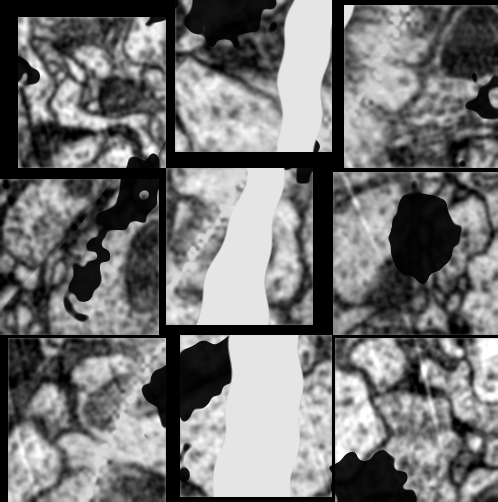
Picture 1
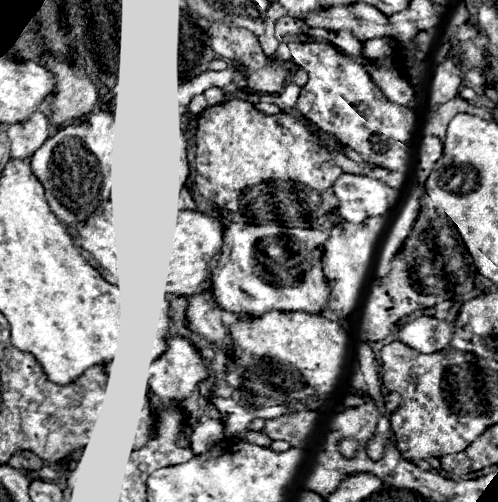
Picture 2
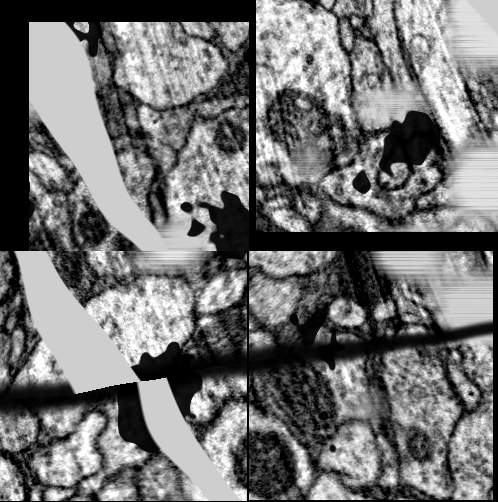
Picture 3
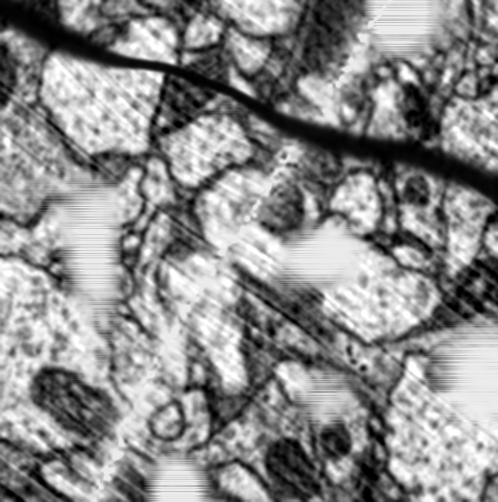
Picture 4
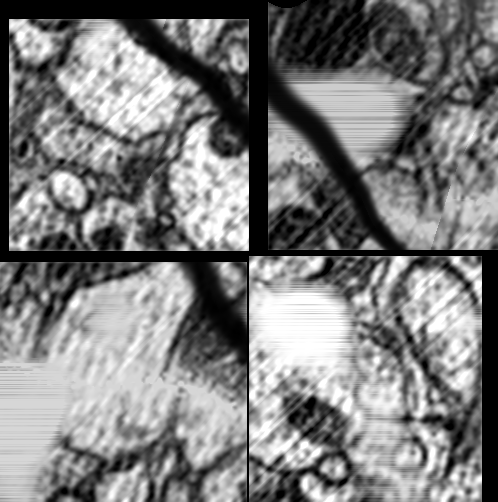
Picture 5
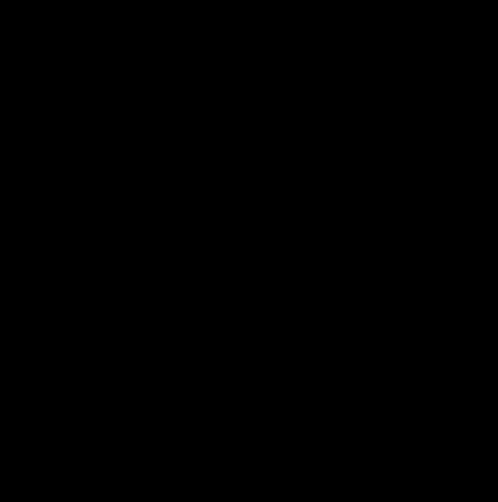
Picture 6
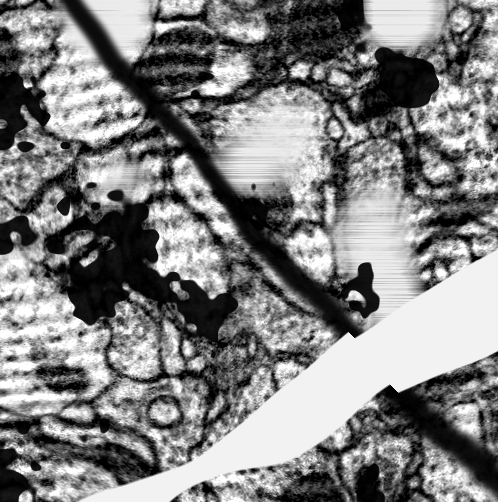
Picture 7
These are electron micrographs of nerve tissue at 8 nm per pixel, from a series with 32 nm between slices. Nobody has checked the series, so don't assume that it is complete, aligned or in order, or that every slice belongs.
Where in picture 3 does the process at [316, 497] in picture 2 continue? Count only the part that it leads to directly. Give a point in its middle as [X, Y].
[310, 206]

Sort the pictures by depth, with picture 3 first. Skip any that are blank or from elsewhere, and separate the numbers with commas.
3, 4, 5, 7, 1, 2

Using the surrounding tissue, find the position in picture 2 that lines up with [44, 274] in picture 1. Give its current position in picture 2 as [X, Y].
[266, 93]

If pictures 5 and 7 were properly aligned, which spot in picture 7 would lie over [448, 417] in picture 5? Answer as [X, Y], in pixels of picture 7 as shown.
[203, 372]

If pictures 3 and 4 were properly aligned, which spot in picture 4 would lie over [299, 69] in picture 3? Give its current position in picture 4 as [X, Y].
[56, 348]

